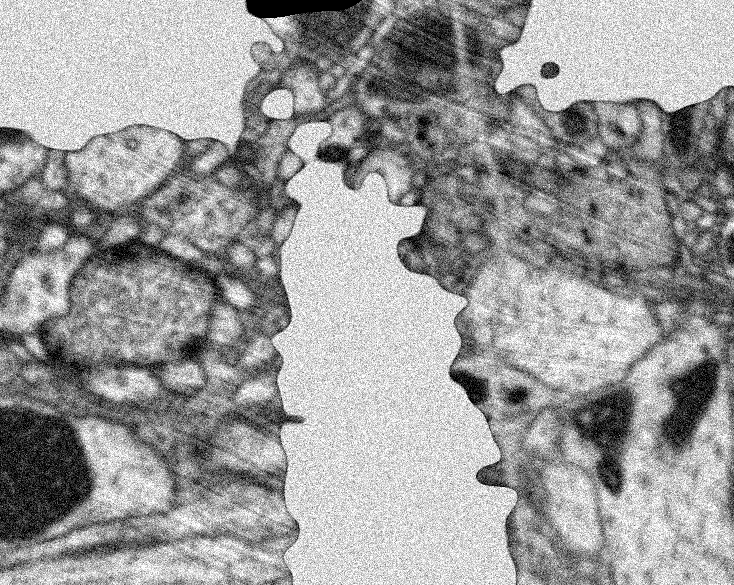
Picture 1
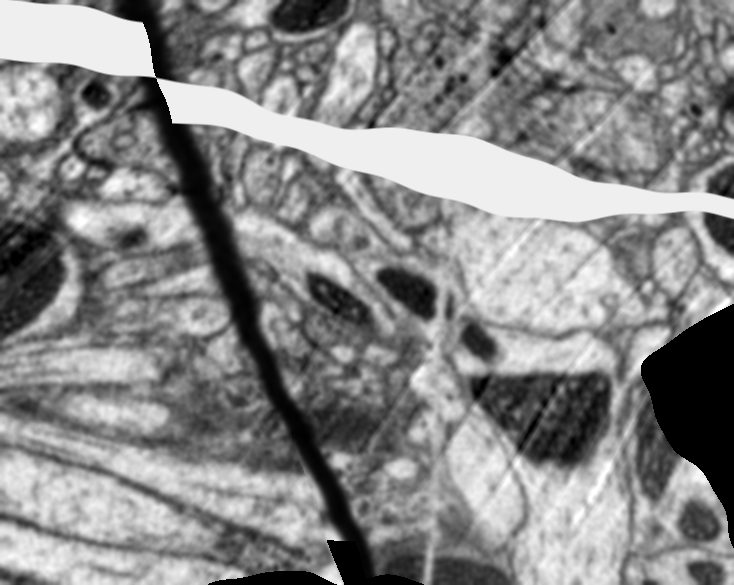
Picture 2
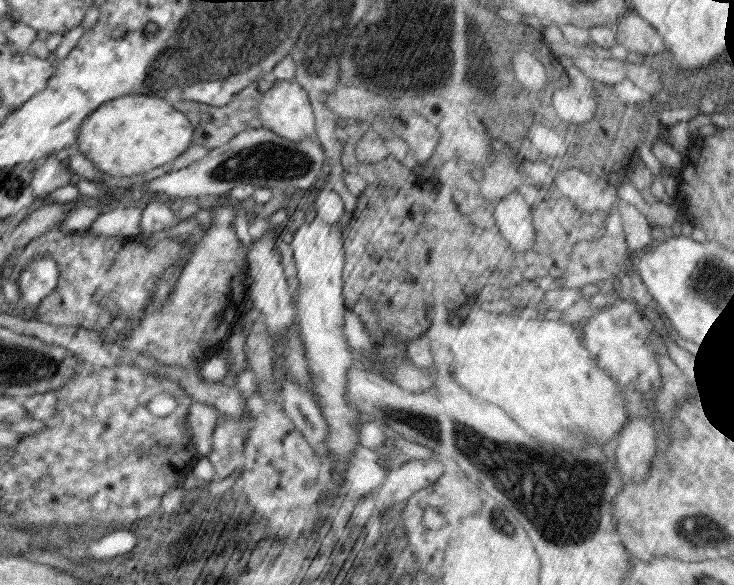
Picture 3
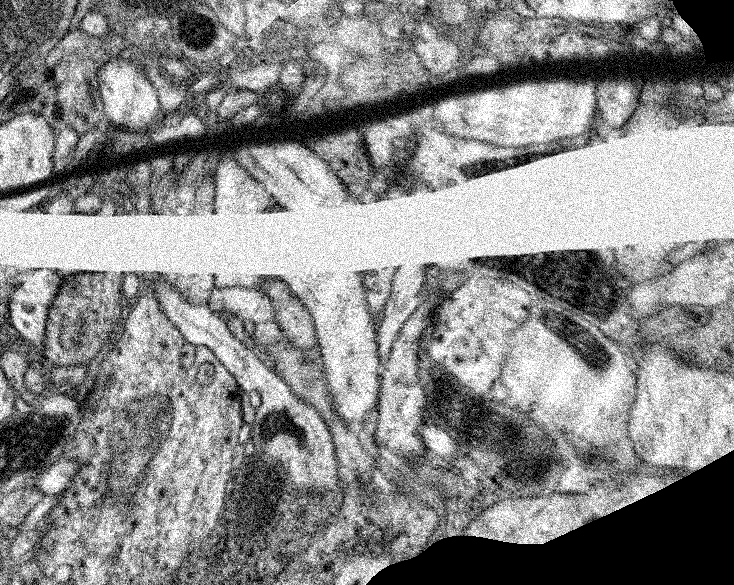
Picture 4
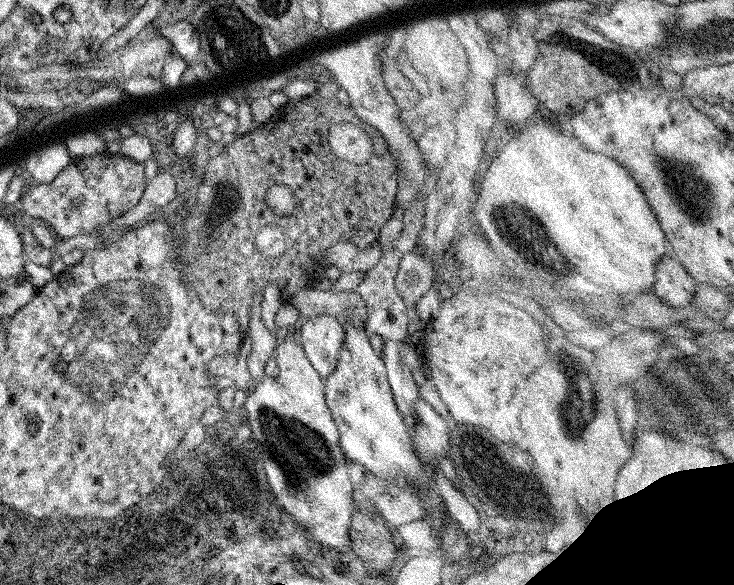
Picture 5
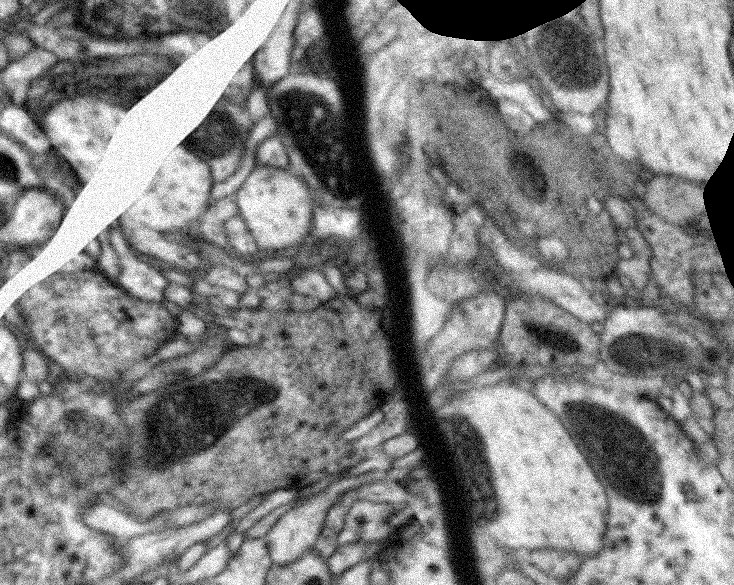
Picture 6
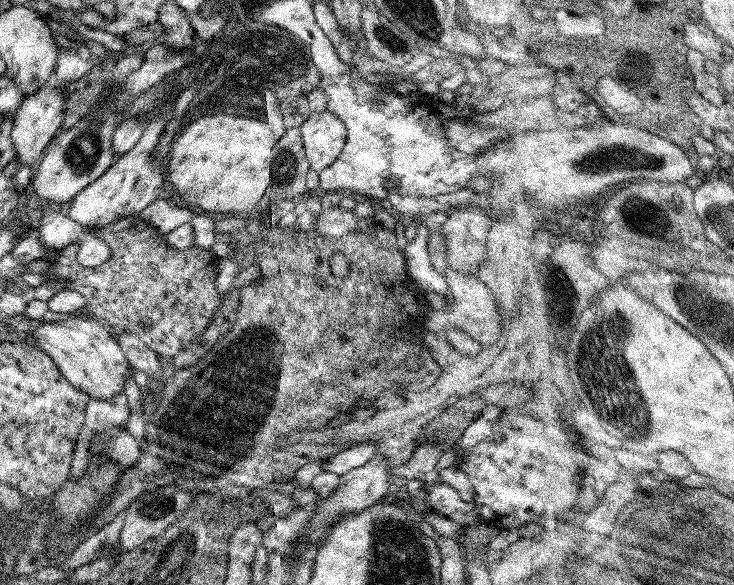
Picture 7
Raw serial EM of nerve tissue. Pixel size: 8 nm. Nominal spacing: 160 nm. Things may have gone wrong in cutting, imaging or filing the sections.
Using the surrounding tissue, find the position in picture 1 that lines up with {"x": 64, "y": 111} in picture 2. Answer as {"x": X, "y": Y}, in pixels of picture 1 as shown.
{"x": 18, "y": 288}

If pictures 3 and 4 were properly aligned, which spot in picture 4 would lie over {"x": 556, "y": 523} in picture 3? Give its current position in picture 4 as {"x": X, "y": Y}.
{"x": 595, "y": 288}

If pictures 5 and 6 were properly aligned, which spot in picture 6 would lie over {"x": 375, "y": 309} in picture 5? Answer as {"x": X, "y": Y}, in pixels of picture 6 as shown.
{"x": 371, "y": 495}

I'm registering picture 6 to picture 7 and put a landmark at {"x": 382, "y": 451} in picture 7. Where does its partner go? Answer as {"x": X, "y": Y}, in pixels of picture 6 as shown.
{"x": 298, "y": 539}

